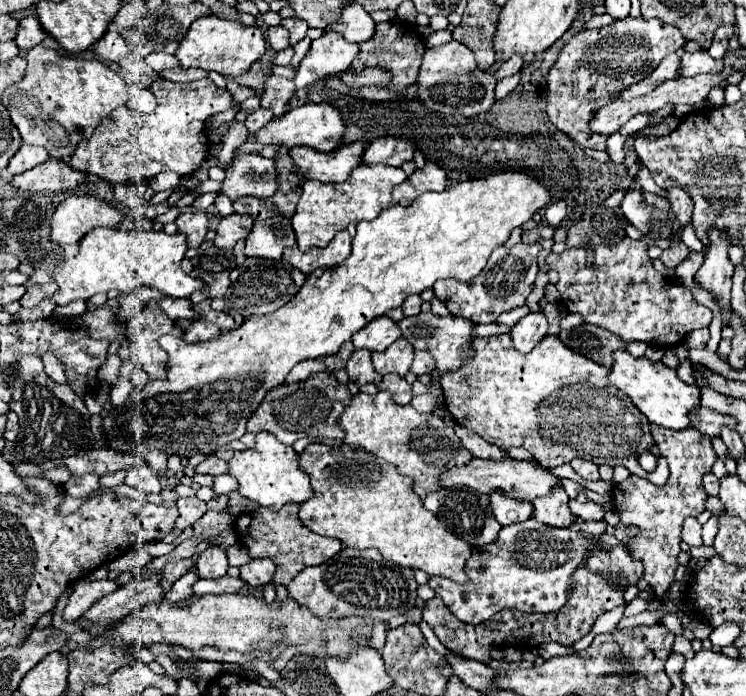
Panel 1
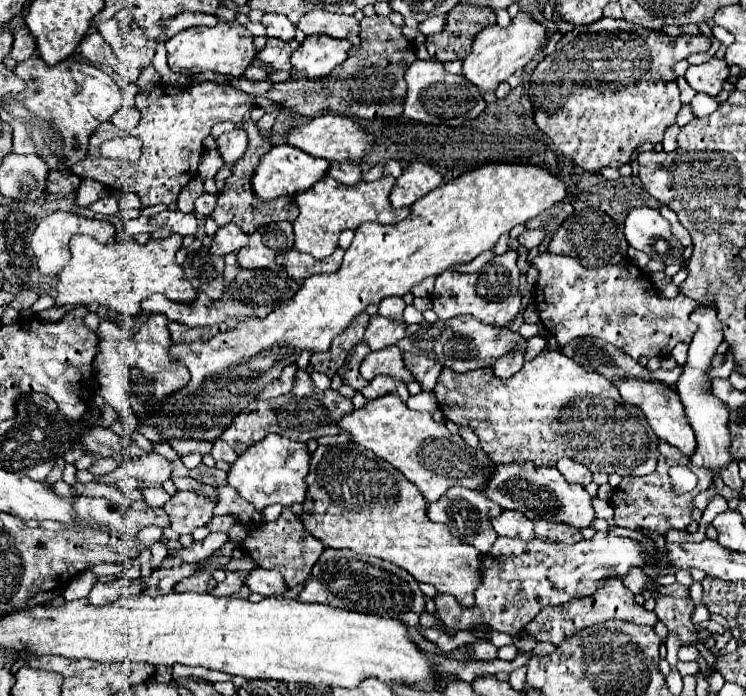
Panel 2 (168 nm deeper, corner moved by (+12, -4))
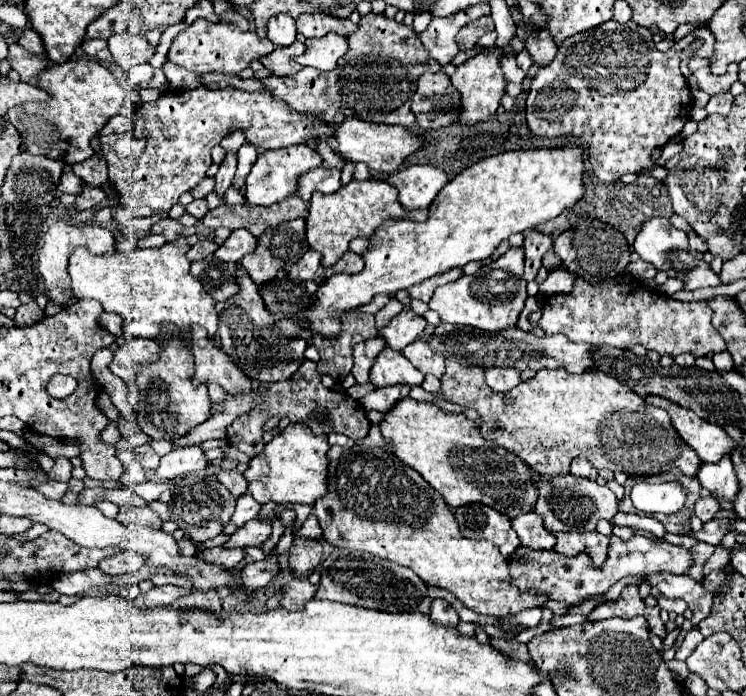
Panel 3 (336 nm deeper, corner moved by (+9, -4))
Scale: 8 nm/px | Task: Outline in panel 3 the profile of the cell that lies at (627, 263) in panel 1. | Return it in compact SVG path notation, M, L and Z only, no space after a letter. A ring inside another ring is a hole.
M581 278L575 280L575 286L569 294L553 294L543 302L543 316L539 320L539 328L549 334L567 334L573 342L587 342L595 346L615 346L625 348L629 344L641 344L645 348L651 348L659 354L677 356L683 352L689 352L693 356L707 356L717 354L725 350L725 340L721 334L713 328L711 316L713 310L707 306L707 302L679 302L673 300L657 290L645 290L641 282L615 282L605 280L603 286L593 286L593 282L585 282Z

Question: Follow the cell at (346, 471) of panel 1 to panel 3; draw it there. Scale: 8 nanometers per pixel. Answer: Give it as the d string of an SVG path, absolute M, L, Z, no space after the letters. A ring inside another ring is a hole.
M331 446L329 458L331 458L329 486L335 486L335 490L331 488L329 494L323 496L313 506L313 514L317 516L317 520L323 528L323 538L329 544L333 544L337 548L363 550L363 552L375 554L379 558L391 560L395 564L407 566L425 584L433 584L433 586L449 590L451 594L455 594L457 600L461 600L467 608L471 608L477 614L505 618L505 616L515 616L527 608L545 606L545 602L547 602L545 594L537 594L535 590L521 592L519 588L511 586L509 564L501 556L501 552L495 544L491 544L487 540L483 540L483 542L469 540L461 534L455 514L451 512L451 508L447 506L443 496L437 494L435 488L427 486L429 482L425 482L417 470L403 464L399 458L393 458L393 454L387 454L383 448Z

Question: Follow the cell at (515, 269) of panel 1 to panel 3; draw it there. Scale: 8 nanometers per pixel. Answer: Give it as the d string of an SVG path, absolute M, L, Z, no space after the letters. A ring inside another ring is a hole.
M509 248L497 262L491 262L473 276L461 276L455 282L439 286L429 302L443 322L457 326L473 326L483 332L501 332L517 324L527 298L527 282L523 280L523 248Z

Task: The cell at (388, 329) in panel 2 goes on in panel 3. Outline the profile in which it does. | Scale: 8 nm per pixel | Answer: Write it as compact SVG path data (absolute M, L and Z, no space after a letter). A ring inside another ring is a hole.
M405 308L391 320L391 326L387 326L387 330L383 330L381 336L385 338L389 348L403 350L407 344L411 344L421 336L425 326L427 326L427 320L423 316Z

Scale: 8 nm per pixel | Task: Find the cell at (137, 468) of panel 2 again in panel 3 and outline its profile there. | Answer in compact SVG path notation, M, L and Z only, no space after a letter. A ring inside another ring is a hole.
M199 446L179 448L161 458L161 466L155 470L159 480L171 480L185 472L199 472L209 466L205 452Z

